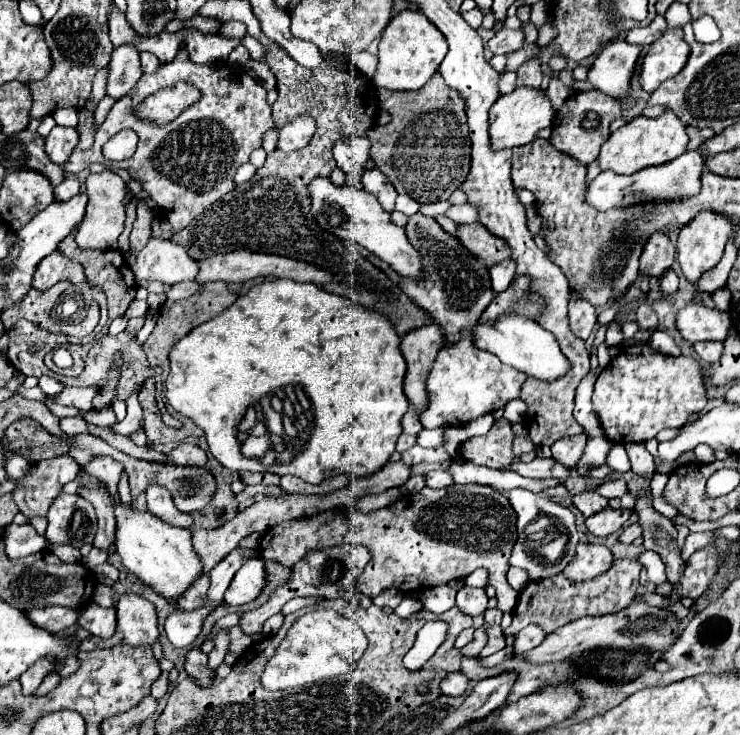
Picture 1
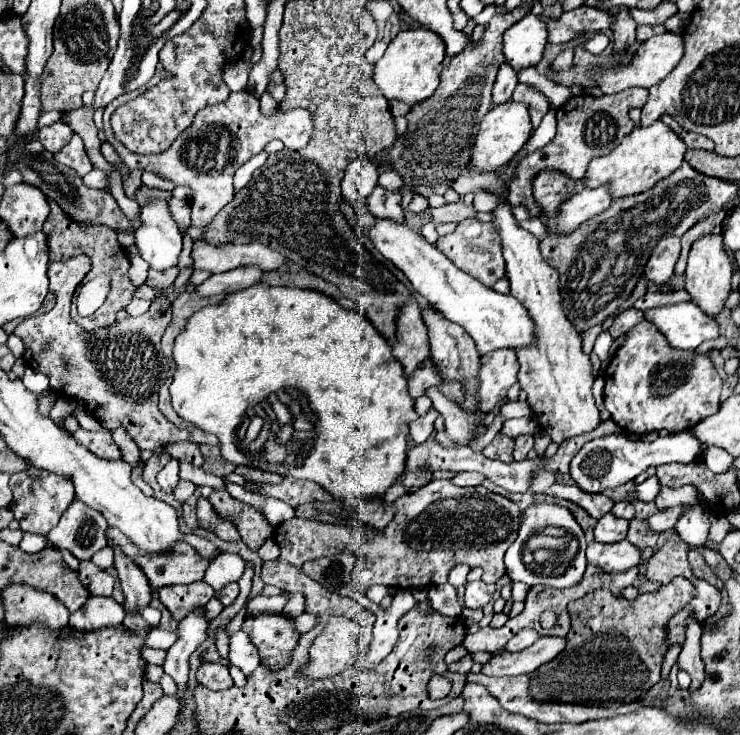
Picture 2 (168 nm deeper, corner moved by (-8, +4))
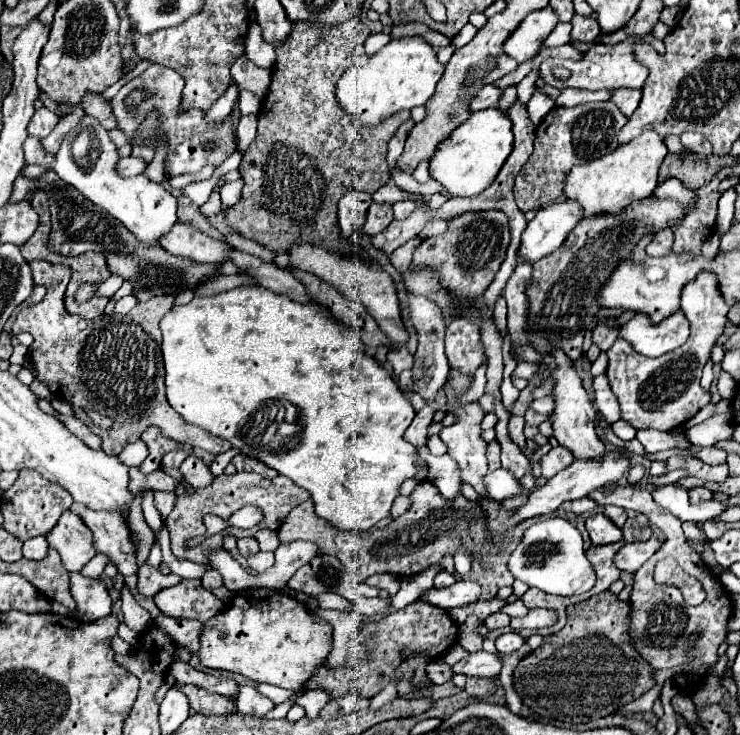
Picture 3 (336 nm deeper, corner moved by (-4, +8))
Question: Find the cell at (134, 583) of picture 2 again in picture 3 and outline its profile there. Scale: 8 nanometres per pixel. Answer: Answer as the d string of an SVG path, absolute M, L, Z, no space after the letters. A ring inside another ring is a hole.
M72 504L70 508L94 534L94 548L98 554L106 554L118 568L122 576L138 574L136 566L136 546L130 536L130 528L118 512L96 512L82 504Z

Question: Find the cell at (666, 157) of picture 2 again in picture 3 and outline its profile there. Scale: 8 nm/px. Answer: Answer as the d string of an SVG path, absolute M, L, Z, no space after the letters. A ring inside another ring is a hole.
M646 130L638 138L630 140L630 144L620 144L608 156L586 162L582 166L574 166L566 178L564 196L578 200L580 206L584 208L584 216L602 212L618 214L630 202L642 200L652 194L652 190L658 184L658 168L666 158L666 154L668 148L662 136L658 136L654 130Z

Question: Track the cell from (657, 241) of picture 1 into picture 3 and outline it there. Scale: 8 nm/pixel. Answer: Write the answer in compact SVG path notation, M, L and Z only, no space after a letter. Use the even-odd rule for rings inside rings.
M664 228L654 234L652 242L646 246L648 256L668 256L674 244L674 232L670 228Z

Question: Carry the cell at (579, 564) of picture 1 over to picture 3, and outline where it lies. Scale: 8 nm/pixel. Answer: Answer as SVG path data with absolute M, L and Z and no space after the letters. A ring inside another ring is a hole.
M652 536L650 540L646 542L634 542L634 544L624 544L616 556L614 556L614 564L620 568L620 570L626 570L626 572L636 572L658 548L660 548L662 540Z

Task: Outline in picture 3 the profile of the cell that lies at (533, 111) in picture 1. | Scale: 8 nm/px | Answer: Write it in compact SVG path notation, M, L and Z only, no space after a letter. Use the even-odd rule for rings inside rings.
M486 108L474 112L462 126L458 126L448 140L444 140L430 160L430 174L446 186L452 196L476 196L486 190L496 178L498 170L512 152L512 120L500 108Z

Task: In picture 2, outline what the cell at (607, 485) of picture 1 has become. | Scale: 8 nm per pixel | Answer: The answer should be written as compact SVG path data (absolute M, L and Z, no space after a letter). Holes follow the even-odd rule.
M656 475L649 477L646 481L636 486L638 497L645 502L653 501L657 496L660 485Z

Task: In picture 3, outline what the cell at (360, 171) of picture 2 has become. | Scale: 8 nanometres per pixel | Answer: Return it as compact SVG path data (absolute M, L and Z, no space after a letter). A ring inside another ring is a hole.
M346 190L338 202L338 224L344 236L362 230L368 206L372 204L372 194L362 190Z

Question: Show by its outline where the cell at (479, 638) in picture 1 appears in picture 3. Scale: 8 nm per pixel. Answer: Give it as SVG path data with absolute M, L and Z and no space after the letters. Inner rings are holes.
M432 660L432 662L426 666L426 672L428 672L428 678L430 678L434 684L444 684L444 682L452 680L452 676L454 676L452 666L446 664L444 660Z

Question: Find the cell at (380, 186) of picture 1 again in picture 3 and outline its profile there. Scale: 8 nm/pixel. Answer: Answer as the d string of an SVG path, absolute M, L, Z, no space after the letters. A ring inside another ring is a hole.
M372 202L368 208L368 216L366 216L366 224L364 224L364 232L368 236L374 236L378 232L382 232L390 222L392 222L392 204L380 204L380 202Z

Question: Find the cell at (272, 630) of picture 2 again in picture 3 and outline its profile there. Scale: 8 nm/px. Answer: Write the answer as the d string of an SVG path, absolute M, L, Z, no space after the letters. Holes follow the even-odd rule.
M248 588L236 592L224 612L204 624L198 656L208 668L238 672L250 680L298 692L312 668L328 658L332 650L330 638L332 626L318 620L314 614L304 612L304 604L278 590Z

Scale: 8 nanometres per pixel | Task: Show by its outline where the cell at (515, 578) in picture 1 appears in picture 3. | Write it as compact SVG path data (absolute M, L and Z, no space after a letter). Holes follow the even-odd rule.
M460 580L460 582L452 584L452 586L448 586L448 588L442 588L442 590L432 588L430 592L426 592L422 596L422 600L448 610L448 608L468 606L468 604L476 602L480 598L480 592L482 592L482 588L476 582Z

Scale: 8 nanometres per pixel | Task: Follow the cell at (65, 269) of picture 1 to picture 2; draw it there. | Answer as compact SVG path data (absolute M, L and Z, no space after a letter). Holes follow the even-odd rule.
M74 256L70 260L52 262L48 266L50 290L58 296L54 310L50 310L48 314L28 317L14 330L14 334L24 342L22 358L26 360L26 364L50 378L50 390L60 392L72 400L82 400L86 404L86 410L108 432L114 432L118 426L122 426L140 450L154 452L162 444L180 440L190 440L198 446L218 446L220 442L214 434L200 428L178 428L158 410L158 390L160 384L166 382L170 372L168 358L160 350L160 338L170 322L172 302L168 298L156 298L152 300L152 306L146 314L138 318L128 316L122 322L116 320L112 326L104 326L104 334L100 332L100 328L88 332L70 318L70 304L76 286L84 280L90 268L92 264L88 256Z

